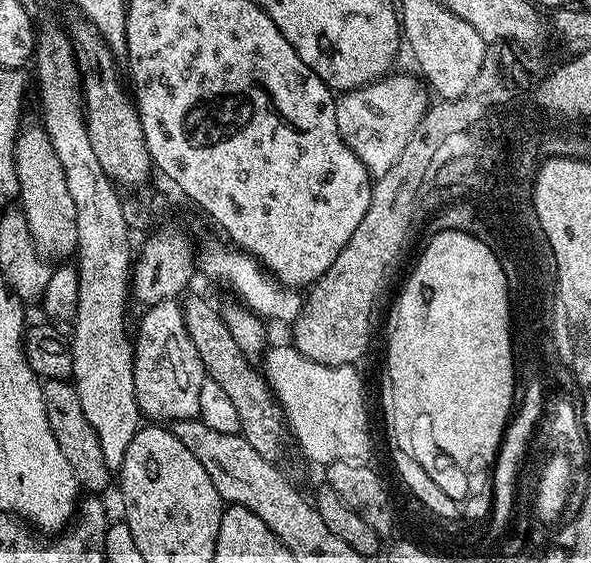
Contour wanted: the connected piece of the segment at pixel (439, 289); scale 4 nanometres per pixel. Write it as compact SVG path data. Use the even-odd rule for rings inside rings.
M436 231L430 236L427 248L419 259L419 264L411 271L403 292L395 299L395 312L391 315L391 332L387 335L387 358L385 364L391 369L391 377L395 388L393 393L393 417L395 431L399 431L399 439L403 439L403 447L411 447L415 451L415 459L419 459L427 470L433 473L433 481L438 481L451 497L463 499L463 495L479 493L486 496L483 483L492 483L492 467L495 465L499 445L504 431L508 428L508 420L513 414L513 404L517 399L517 372L512 355L512 313L510 289L507 287L505 269L489 243L483 242L469 232Z

